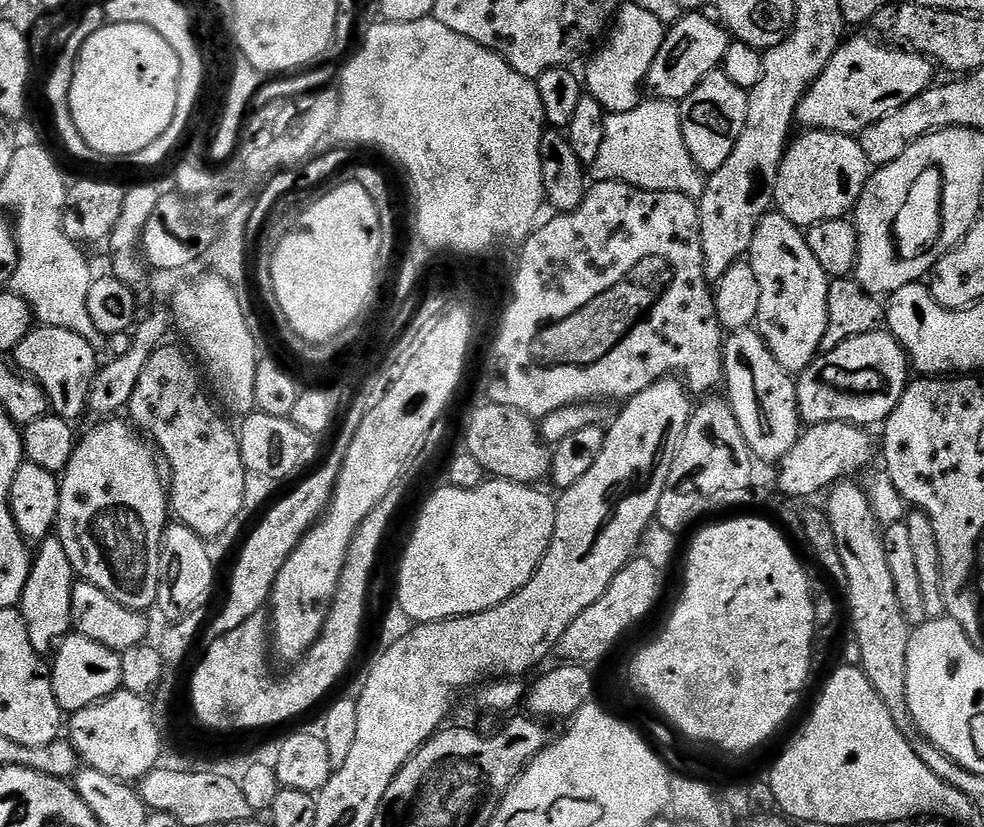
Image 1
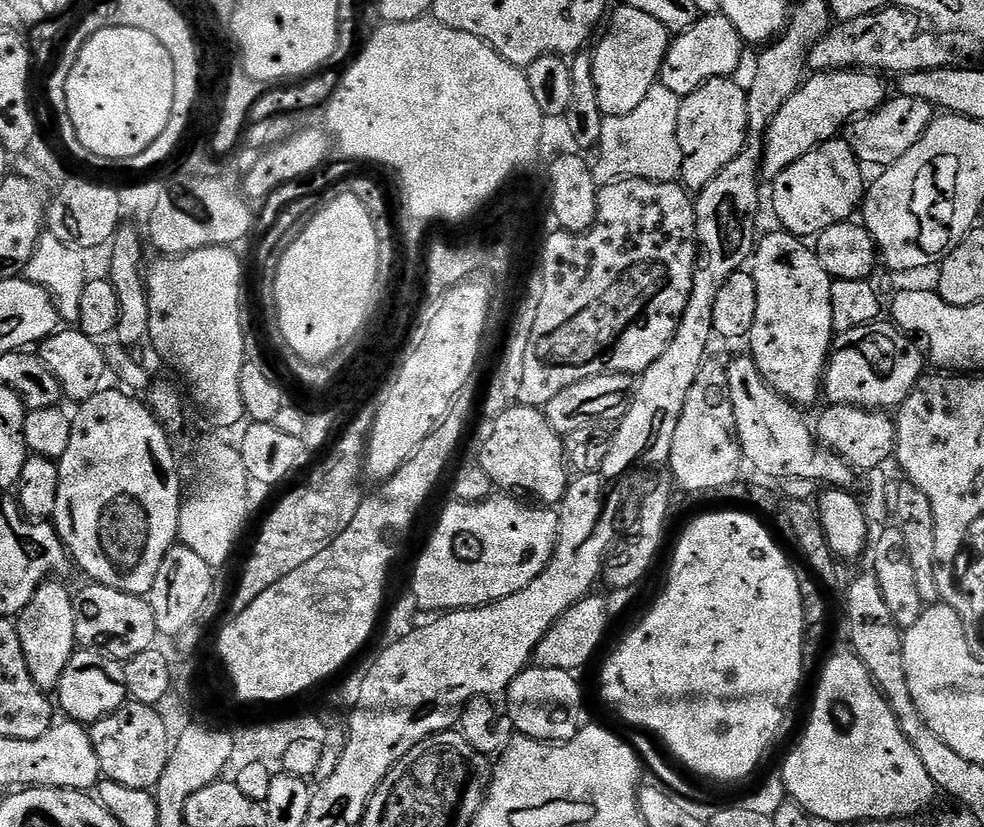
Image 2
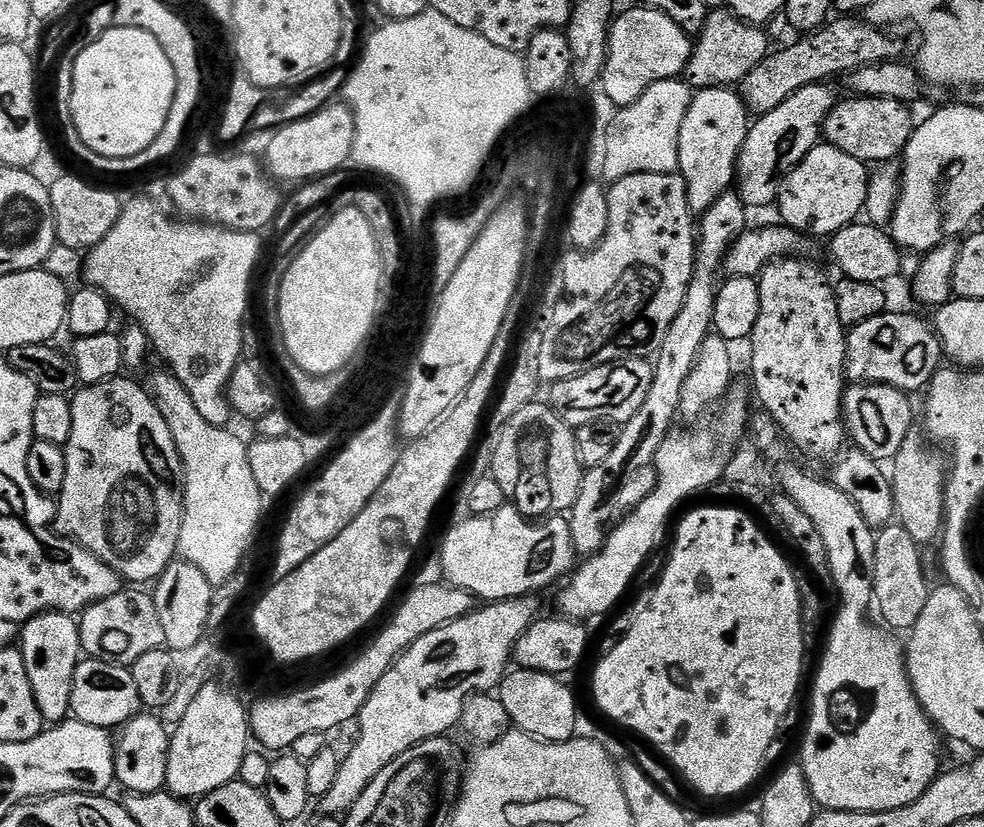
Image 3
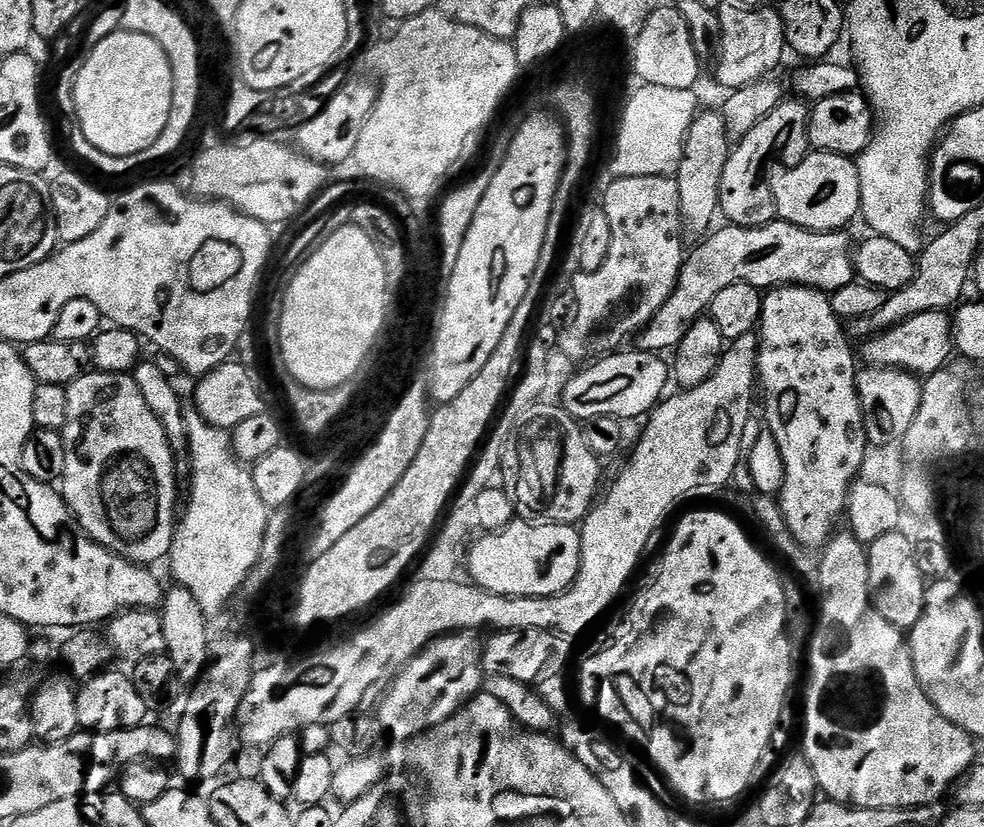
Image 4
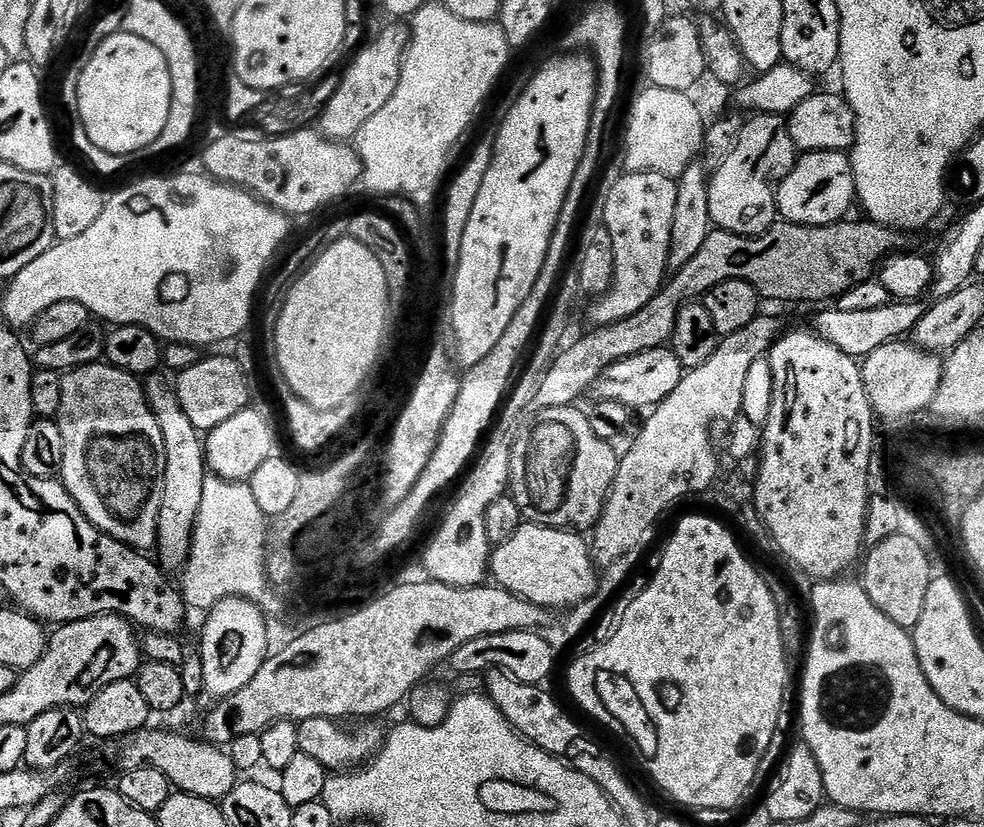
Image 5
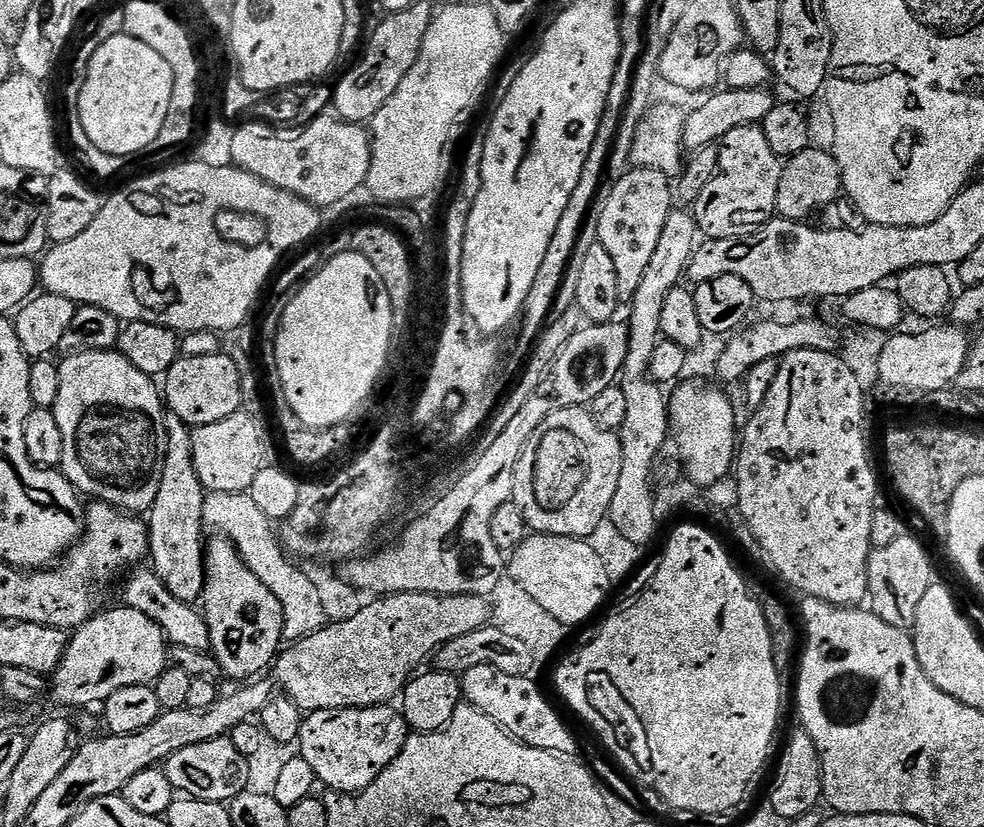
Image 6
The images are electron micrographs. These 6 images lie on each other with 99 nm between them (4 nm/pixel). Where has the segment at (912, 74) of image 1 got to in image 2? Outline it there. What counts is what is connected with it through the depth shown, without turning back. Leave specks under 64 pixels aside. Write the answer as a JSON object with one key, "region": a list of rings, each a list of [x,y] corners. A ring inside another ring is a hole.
{"region":[[[855,68],[809,75],[799,90],[786,98],[782,110],[778,110],[764,135],[763,179],[776,180],[778,174],[798,162],[798,158],[812,152],[819,144],[837,139],[856,117],[876,111],[890,96],[887,86],[880,80],[883,79],[871,70]]]}

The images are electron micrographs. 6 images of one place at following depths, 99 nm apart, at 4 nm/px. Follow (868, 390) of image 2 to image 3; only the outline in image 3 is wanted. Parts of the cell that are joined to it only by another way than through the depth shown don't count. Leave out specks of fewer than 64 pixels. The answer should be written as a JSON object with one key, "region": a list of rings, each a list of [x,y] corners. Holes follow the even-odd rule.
{"region":[[[886,310],[858,326],[847,329],[844,374],[849,381],[865,384],[885,384],[899,388],[905,394],[927,389],[932,375],[942,364],[940,340],[933,325],[904,312]]]}

